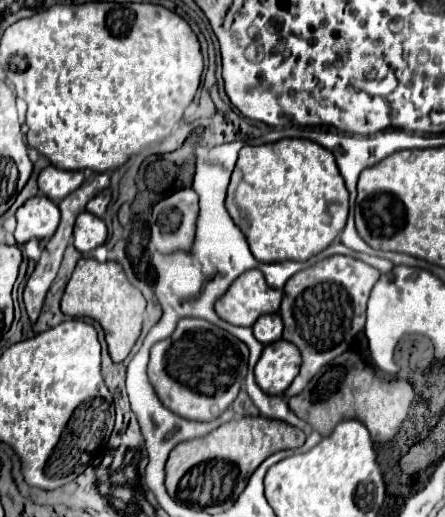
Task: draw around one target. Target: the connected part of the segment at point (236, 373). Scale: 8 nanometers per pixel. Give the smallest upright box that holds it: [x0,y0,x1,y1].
[149,318,249,420]

